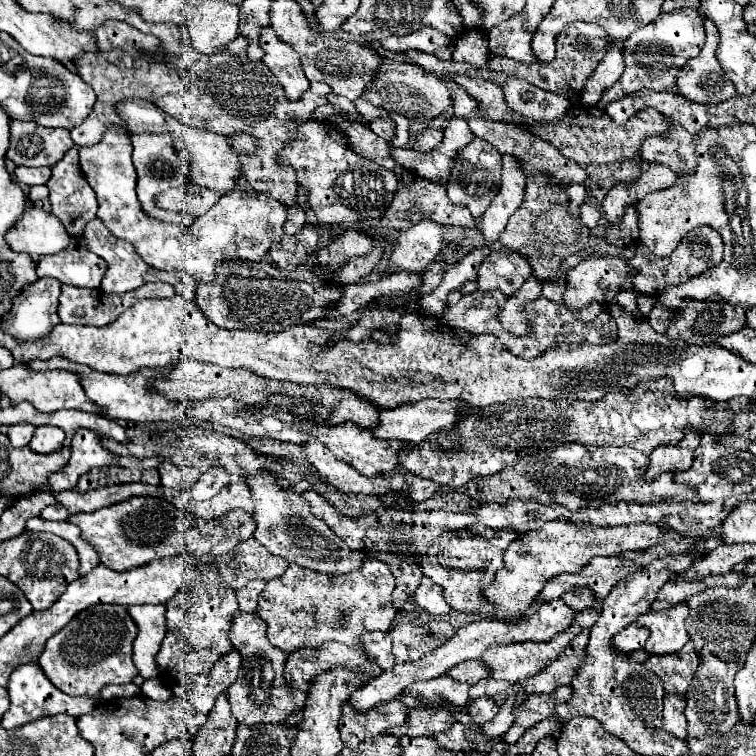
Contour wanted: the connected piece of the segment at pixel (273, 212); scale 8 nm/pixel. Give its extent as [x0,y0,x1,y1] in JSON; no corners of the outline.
[79,129,287,283]

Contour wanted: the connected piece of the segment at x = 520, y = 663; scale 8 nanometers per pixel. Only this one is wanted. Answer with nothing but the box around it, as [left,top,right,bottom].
[481,601,603,683]

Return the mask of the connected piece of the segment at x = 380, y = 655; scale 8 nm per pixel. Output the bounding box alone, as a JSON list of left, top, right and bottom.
[361,631,395,669]

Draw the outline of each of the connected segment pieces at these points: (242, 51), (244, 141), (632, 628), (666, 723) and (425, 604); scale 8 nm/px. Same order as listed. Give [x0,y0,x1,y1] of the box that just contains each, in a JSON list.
[[221,35,249,57],[229,135,257,153],[613,623,649,653],[663,695,687,739],[415,577,451,615]]

